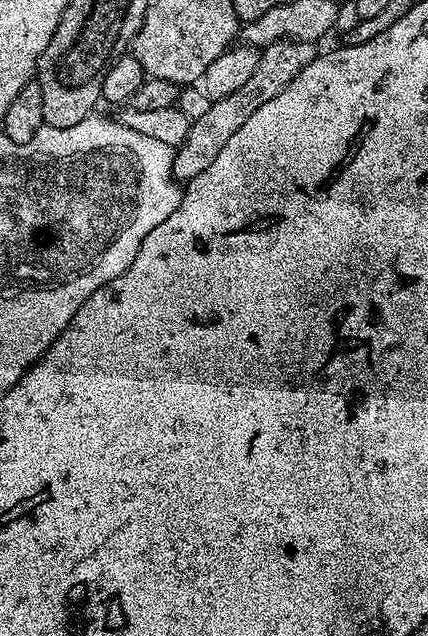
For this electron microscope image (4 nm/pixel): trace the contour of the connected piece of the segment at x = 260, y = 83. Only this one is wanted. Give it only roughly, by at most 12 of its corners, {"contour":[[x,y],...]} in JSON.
{"contour":[[284,38],[259,53],[241,90],[212,100],[175,148],[176,181],[197,178],[221,146],[317,55]]}

